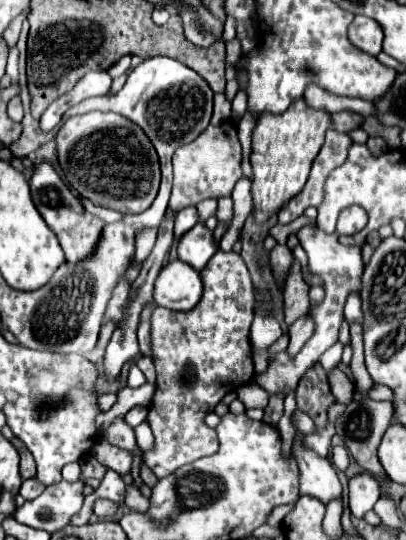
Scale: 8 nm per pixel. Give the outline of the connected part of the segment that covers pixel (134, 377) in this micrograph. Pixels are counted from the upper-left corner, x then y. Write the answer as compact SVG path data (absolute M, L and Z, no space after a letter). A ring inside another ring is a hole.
M131 361L131 369L127 375L127 385L129 387L141 387L145 383L145 375L141 373L141 369L137 369L137 365Z

